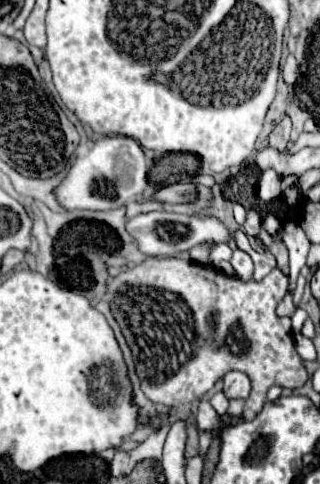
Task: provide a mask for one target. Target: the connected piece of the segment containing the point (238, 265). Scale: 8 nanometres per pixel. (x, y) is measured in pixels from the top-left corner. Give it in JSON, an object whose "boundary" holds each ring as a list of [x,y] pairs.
{"boundary":[[[235,248],[235,250],[233,250],[231,264],[233,264],[233,268],[237,270],[237,278],[241,278],[241,280],[245,280],[245,282],[251,278],[251,274],[253,274],[253,260],[251,260],[251,256],[249,256],[247,252]]]}

